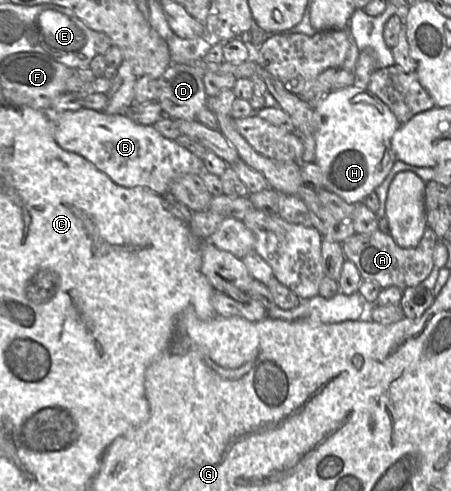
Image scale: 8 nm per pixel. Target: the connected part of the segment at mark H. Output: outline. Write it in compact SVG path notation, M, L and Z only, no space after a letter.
M353 85L329 91L314 108L315 163L324 176L324 188L347 203L363 202L397 161L391 140L400 125L390 108L368 87Z

